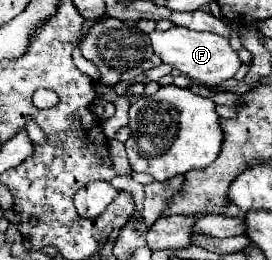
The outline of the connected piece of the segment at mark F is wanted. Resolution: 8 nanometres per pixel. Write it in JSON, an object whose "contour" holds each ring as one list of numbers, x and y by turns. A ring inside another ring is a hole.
{"contour":[[171,27,167,31,153,31,151,33,151,45,163,63,173,65,183,75,187,75,187,77,191,77,191,79,195,79,207,87,221,85,223,81,233,79,237,69,241,67,239,55,231,47,229,39,221,37,217,33,193,31,193,29,185,29,185,27]]}

